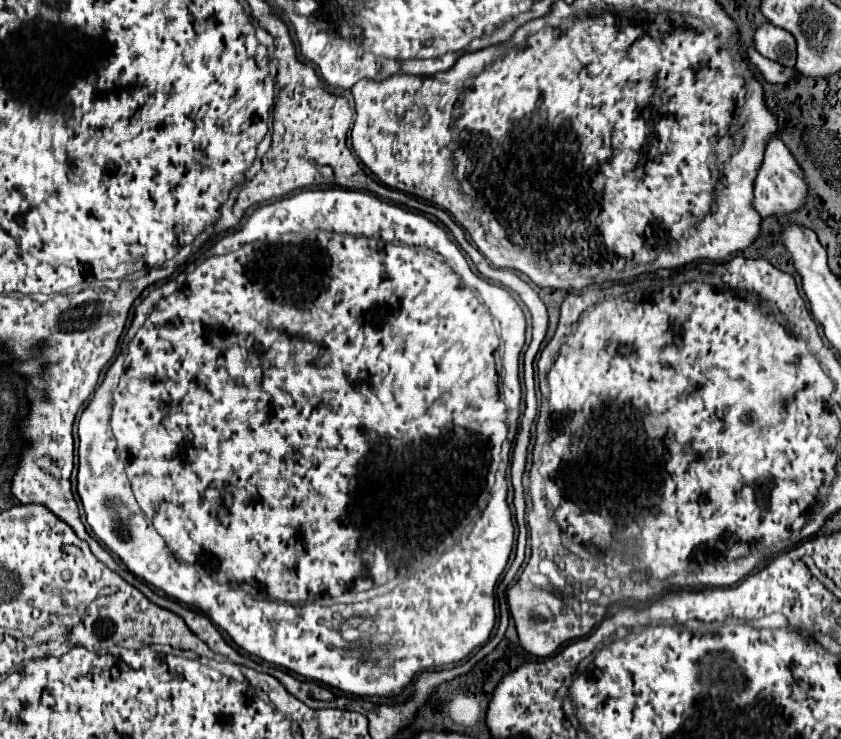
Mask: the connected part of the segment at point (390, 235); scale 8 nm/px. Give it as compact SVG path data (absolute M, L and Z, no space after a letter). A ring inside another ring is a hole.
M343 188L301 190L273 204L259 206L255 212L261 212L261 216L249 216L239 230L223 236L207 252L223 256L203 260L187 276L181 288L175 279L150 288L148 295L135 308L135 318L125 335L127 339L124 338L121 354L107 370L103 384L95 390L77 424L77 492L83 502L87 522L95 536L123 560L131 574L163 590L177 602L203 610L215 626L225 630L231 640L249 654L357 696L391 696L405 688L417 674L455 664L475 648L483 646L495 624L495 586L507 566L513 546L513 520L505 494L505 470L509 466L509 450L519 422L521 388L517 368L519 354L525 344L526 317L531 313L515 291L491 282L477 270L435 216L411 211L414 210L387 204L367 192ZM313 240L321 240L321 248L317 248L317 256L309 256L309 268L301 268L301 254L309 254L309 241ZM130 337L133 340L127 346ZM117 446L125 468L117 456ZM493 470L497 470L495 478L491 476ZM133 476L137 484L137 500L129 481ZM341 620L362 620L361 625L363 620L367 622L365 628L357 628L357 640L345 640L341 634Z

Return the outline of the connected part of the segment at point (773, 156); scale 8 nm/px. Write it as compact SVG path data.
M771 138L765 144L765 158L755 178L753 186L753 208L765 218L771 214L789 214L805 204L807 198L807 184L803 180L803 172L797 166L795 158L787 150L787 146L779 138Z

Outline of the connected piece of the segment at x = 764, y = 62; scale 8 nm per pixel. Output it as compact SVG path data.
M753 46L747 48L747 58L749 58L751 64L755 64L755 66L759 68L759 72L763 74L763 78L765 78L767 82L771 82L771 84L785 84L785 82L789 82L789 78L795 74L795 70L785 68L785 66L773 62L773 60L761 56Z

